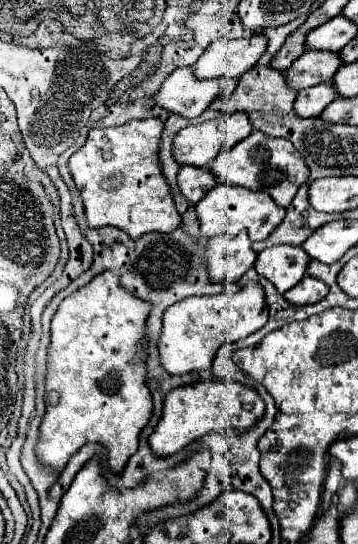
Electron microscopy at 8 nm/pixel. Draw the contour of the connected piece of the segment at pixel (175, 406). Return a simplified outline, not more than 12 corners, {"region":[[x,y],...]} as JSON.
{"region":[[238,383],[172,389],[148,439],[156,457],[228,427],[246,433],[264,401]]}

